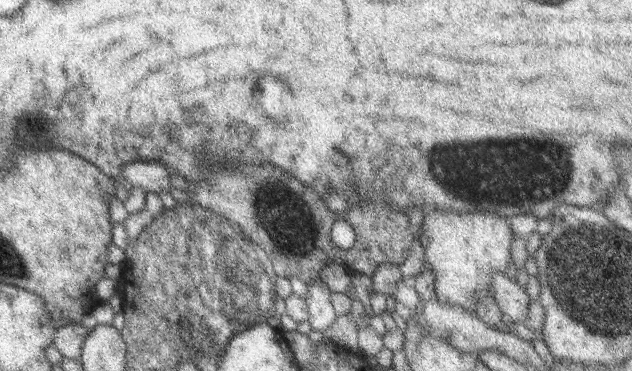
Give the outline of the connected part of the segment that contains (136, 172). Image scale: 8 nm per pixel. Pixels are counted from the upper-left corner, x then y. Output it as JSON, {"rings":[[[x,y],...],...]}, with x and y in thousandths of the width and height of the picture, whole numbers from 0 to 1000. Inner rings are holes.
{"rings":[[[209,431],[190,453],[190,472],[193,472],[193,491],[247,526],[255,515],[258,520],[269,515],[269,504],[272,504],[263,453],[241,434]]]}

